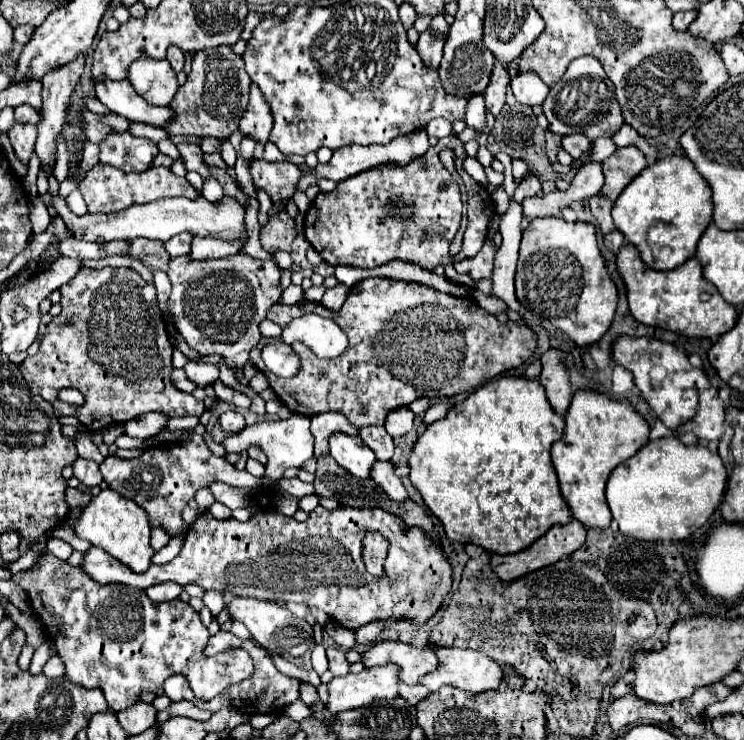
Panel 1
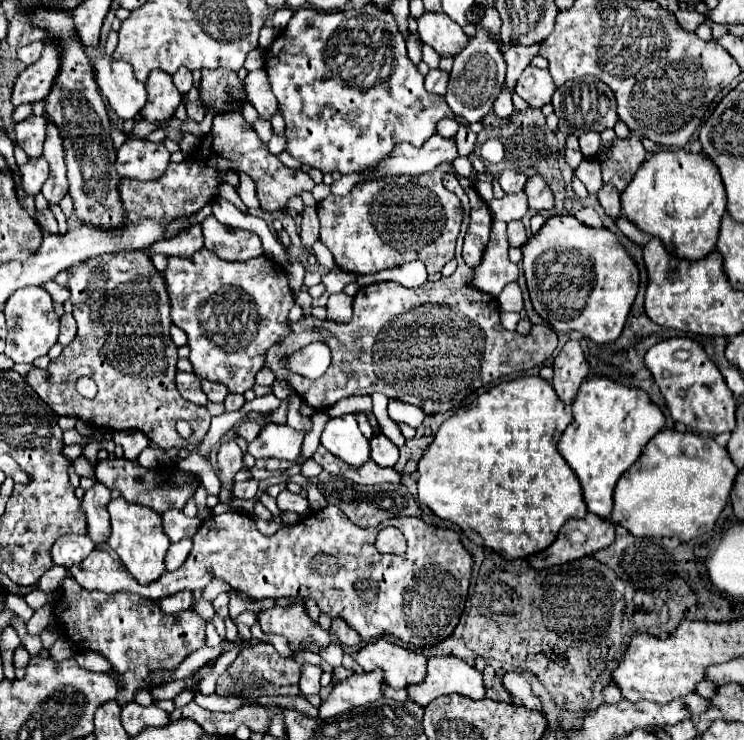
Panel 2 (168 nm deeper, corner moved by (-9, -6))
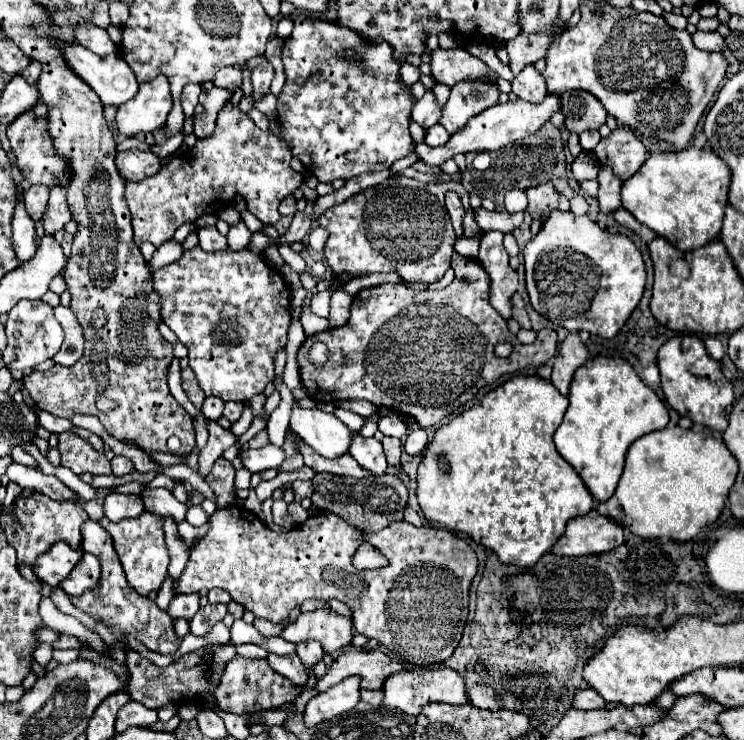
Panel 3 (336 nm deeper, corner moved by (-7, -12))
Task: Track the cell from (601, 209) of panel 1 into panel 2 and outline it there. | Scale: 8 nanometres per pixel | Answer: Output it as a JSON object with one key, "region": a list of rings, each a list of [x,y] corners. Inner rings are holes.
{"region":[[[605,184],[603,190],[597,194],[603,210],[607,216],[611,216],[613,220],[617,220],[621,216],[621,206],[619,206],[619,192],[615,190],[615,186]]]}

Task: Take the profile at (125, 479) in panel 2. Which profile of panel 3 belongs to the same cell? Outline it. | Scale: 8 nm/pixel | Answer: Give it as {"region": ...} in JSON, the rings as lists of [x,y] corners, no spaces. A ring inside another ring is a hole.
{"region":[[[63,432],[59,436],[57,448],[61,452],[61,465],[71,469],[76,475],[81,472],[111,474],[111,465],[105,454],[98,453],[89,442],[71,432]]]}

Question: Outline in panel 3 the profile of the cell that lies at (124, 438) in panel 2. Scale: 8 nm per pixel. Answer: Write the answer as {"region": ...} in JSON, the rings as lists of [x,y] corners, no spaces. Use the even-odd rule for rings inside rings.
{"region":[[[115,456],[115,458],[111,460],[111,470],[113,470],[113,476],[125,476],[125,474],[133,472],[135,468],[133,468],[133,462],[131,462],[129,458],[125,458],[125,456]]]}

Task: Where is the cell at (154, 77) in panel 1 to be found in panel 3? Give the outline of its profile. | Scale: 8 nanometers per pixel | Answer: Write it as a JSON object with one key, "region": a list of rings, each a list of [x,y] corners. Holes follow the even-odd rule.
{"region":[[[165,76],[143,82],[139,84],[139,92],[135,94],[135,98],[117,108],[117,130],[123,136],[155,132],[157,128],[165,126],[171,104],[173,98],[169,90],[169,80]]]}

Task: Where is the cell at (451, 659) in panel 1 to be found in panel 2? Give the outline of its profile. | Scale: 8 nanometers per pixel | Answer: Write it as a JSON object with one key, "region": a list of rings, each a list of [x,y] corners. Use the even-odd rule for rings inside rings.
{"region":[[[435,656],[427,662],[427,682],[407,688],[411,700],[427,706],[443,694],[461,694],[471,700],[481,700],[487,694],[483,672],[455,656]]]}

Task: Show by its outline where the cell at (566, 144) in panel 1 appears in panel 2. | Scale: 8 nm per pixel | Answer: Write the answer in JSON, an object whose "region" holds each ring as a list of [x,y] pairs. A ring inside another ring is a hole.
{"region":[[[587,132],[579,136],[579,146],[585,158],[593,158],[599,150],[599,134],[597,132]]]}

